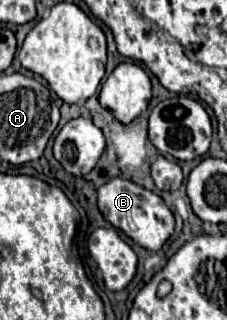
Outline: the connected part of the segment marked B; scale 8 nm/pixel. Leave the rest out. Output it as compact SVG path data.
M114 177L98 189L98 209L108 223L124 231L134 243L138 243L148 251L162 249L162 245L168 241L168 237L174 233L176 227L174 213L162 201L160 195L122 177Z

